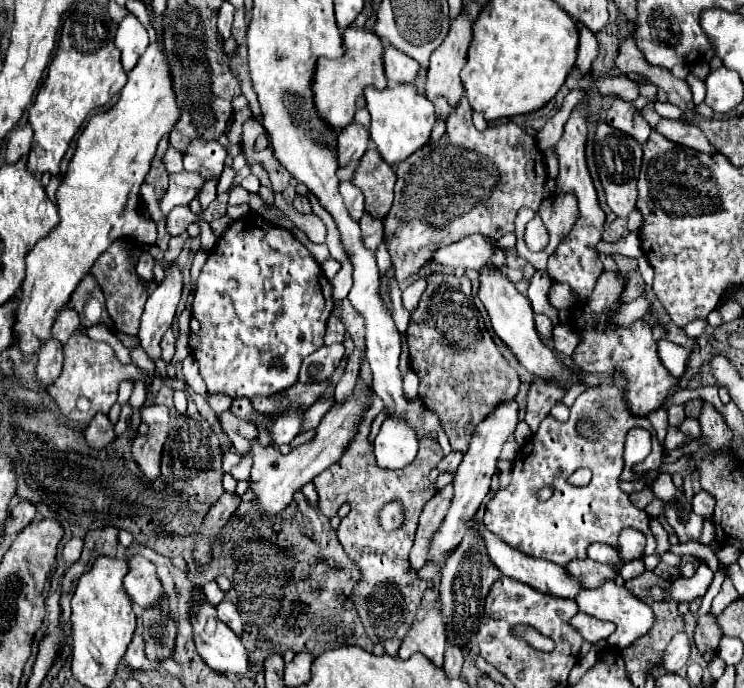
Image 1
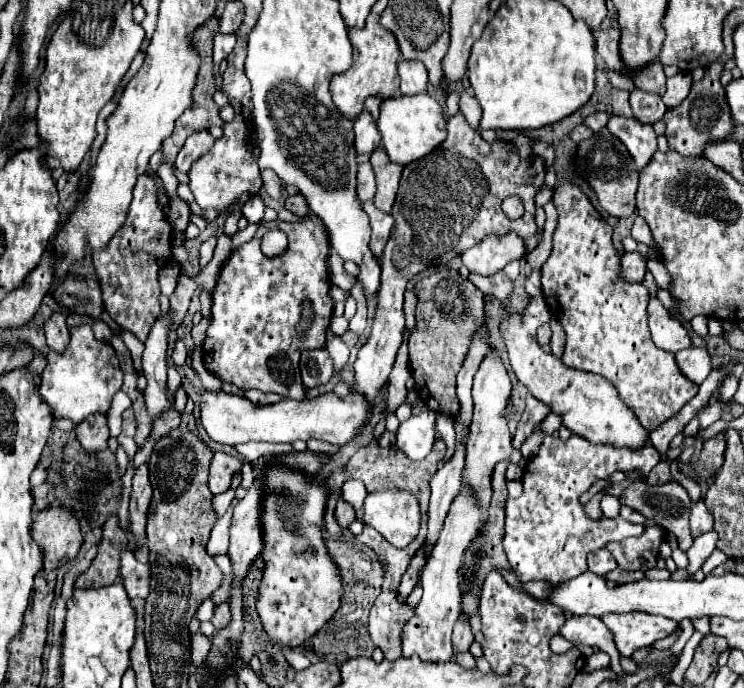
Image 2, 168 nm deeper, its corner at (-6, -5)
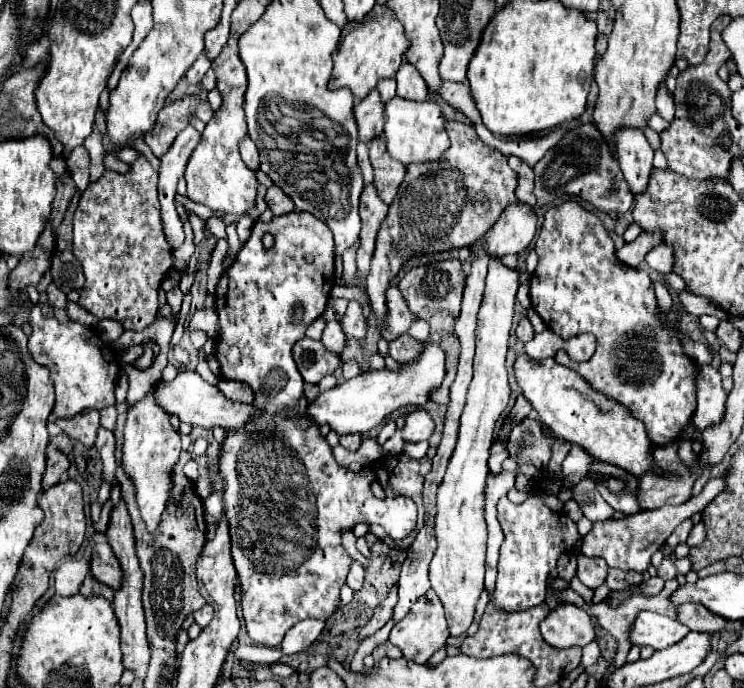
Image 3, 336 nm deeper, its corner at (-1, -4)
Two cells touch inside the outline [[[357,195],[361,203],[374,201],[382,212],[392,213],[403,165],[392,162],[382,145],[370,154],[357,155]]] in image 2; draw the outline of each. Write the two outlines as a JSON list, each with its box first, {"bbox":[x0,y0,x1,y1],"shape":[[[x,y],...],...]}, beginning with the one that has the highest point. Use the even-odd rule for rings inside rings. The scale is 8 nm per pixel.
[{"bbox":[370,145,404,213],"shape":[[[382,145],[371,153],[370,164],[376,176],[376,194],[372,201],[382,212],[392,213],[404,167],[392,162]]]},{"bbox":[357,154,376,203],"shape":[[[370,154],[357,155],[357,195],[361,203],[372,201],[376,194],[376,176],[370,164]]]}]

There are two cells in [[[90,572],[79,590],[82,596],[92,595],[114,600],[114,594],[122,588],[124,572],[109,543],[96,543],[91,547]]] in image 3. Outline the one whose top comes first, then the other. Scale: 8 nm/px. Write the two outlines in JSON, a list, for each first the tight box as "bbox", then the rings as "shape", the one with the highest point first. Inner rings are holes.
[{"bbox":[90,543,124,591],"shape":[[[96,543],[91,547],[90,572],[95,580],[111,587],[113,591],[122,588],[124,572],[109,543]]]},{"bbox":[79,572,115,602],"shape":[[[89,572],[82,582],[79,592],[82,596],[86,597],[91,597],[92,595],[102,596],[110,602],[114,600],[115,594],[115,591],[111,587],[101,583],[101,581],[95,580],[92,572]]]}]

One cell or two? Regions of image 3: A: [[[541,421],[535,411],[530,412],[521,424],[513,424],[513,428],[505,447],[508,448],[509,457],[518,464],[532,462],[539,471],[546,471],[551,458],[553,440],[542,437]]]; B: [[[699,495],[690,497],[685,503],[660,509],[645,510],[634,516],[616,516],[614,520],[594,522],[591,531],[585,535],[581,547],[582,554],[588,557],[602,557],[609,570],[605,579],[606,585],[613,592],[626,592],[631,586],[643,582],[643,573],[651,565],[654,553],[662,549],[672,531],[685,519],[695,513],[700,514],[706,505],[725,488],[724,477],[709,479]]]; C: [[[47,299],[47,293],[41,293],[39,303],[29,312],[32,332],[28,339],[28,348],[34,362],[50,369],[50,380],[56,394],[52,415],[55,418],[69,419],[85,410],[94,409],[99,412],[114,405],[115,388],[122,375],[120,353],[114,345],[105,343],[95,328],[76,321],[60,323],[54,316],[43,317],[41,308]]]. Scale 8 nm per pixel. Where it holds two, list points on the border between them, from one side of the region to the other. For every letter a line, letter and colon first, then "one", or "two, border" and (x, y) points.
A: one
B: two, border (609, 568), (636, 570), (642, 574)
C: one

